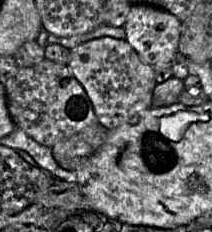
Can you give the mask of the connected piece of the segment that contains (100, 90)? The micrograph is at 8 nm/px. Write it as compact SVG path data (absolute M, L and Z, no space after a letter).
M100 37L81 43L70 50L67 66L86 91L98 123L107 130L129 123L152 107L155 72L125 39Z

